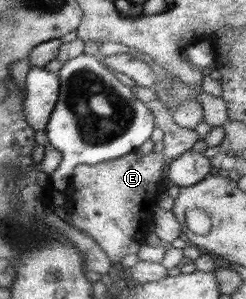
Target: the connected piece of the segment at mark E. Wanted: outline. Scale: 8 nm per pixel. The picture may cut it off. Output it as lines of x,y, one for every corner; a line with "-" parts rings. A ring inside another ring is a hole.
150,151
143,155
125,154
93,166
74,166
66,191
71,210
69,224
91,237
113,263
119,263
127,254
135,254
144,244
146,228
151,224
163,163
161,153

